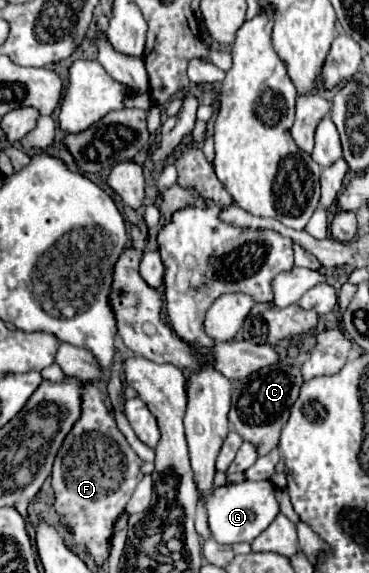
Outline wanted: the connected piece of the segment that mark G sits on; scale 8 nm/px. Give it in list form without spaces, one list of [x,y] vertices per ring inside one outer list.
[[[245,480],[241,484],[225,484],[221,488],[215,488],[211,500],[207,502],[207,514],[209,514],[211,534],[219,544],[253,542],[279,514],[275,486],[271,484],[271,480],[261,480],[261,482]]]

